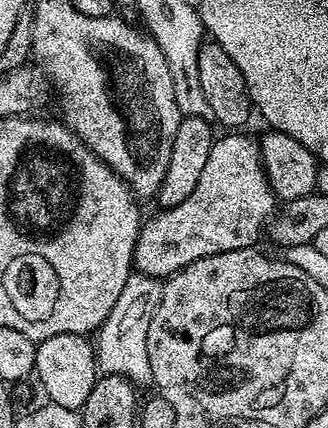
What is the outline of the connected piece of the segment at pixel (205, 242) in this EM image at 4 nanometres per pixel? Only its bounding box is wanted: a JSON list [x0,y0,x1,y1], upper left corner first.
[134,132,278,280]

